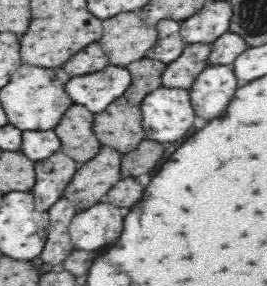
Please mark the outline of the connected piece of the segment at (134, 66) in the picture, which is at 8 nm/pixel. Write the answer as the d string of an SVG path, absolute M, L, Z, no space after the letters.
M144 58L144 60L136 60L132 64L126 66L132 74L132 84L130 88L124 92L124 98L128 98L128 102L136 104L136 102L142 102L142 98L156 90L158 84L160 84L160 74L164 70L164 62L160 60L150 60L150 58Z

